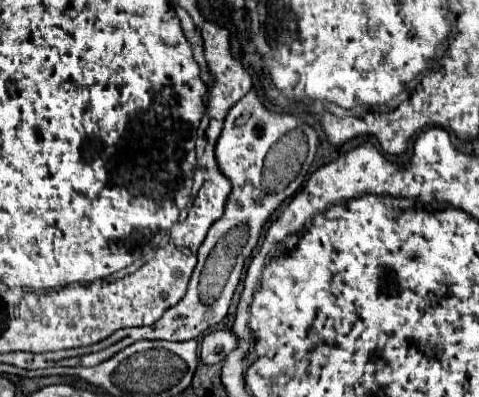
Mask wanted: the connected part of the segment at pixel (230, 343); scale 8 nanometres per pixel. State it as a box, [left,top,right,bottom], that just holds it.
[201,328,239,364]

